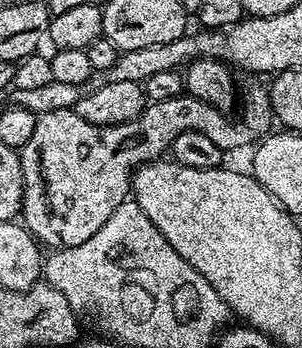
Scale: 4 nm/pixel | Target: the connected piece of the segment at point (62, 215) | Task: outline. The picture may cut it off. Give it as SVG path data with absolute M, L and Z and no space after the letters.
M255 84L247 93L242 93L241 108L243 104L243 113L240 114L239 120L230 120L232 117L226 112L209 106L205 102L201 102L197 98L193 98L190 94L174 96L165 102L157 102L156 104L148 103L147 107L137 118L133 118L129 122L121 122L113 126L97 126L93 122L85 122L85 118L81 118L76 114L74 108L66 108L65 110L53 110L52 112L38 113L35 125L33 126L33 134L29 137L29 142L25 142L23 148L18 149L19 166L21 168L21 178L23 179L23 206L21 209L21 223L24 228L28 228L32 236L39 241L40 245L46 246L48 249L58 250L61 248L72 248L73 246L81 247L85 242L89 242L89 238L93 238L98 232L104 231L112 223L115 211L122 204L128 203L129 193L131 192L131 177L134 176L136 168L143 164L150 164L151 161L160 159L170 149L171 143L177 138L177 134L185 134L185 130L197 130L197 134L205 134L216 144L218 148L230 150L230 148L243 148L254 145L256 142L268 135L273 128L273 113L271 110L271 93L266 87L263 88L259 84Z

